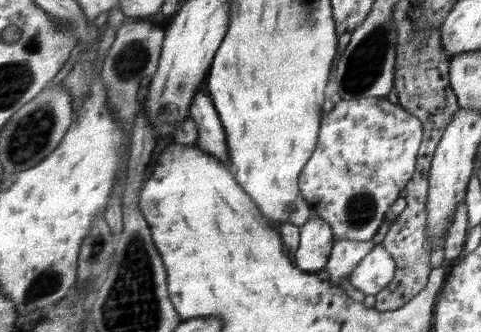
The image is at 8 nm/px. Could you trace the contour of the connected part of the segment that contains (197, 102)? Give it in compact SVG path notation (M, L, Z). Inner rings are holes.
M198 89L189 116L198 128L198 139L195 145L232 168L229 164L226 134L210 96L206 96Z

